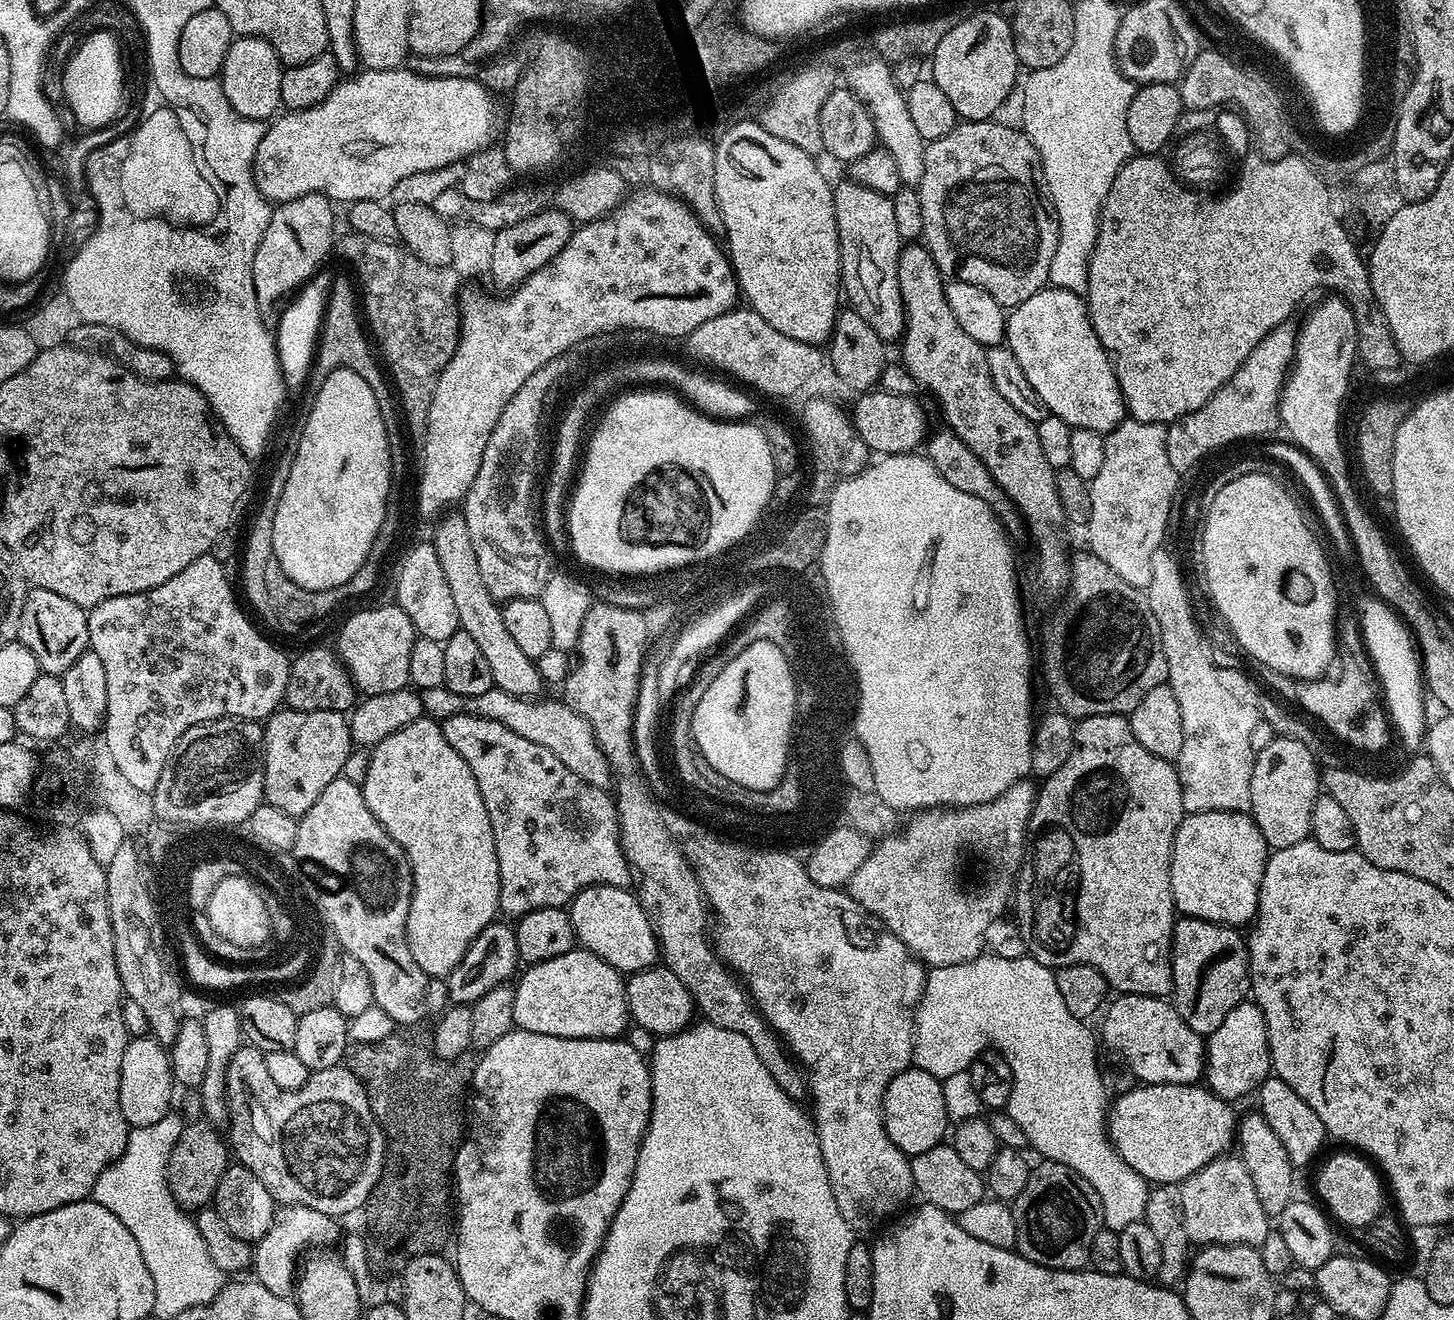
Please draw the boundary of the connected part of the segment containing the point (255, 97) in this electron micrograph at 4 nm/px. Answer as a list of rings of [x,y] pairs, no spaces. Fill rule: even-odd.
[[[242,36],[233,39],[226,54],[224,68],[218,77],[226,98],[242,118],[268,122],[281,111],[282,74],[285,65],[281,64],[274,46],[257,36]]]

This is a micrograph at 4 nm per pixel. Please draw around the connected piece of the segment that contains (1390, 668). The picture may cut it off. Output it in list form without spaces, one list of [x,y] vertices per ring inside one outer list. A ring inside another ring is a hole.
[[[1370,598],[1363,607],[1364,627],[1367,635],[1362,639],[1363,646],[1368,647],[1368,656],[1376,667],[1375,679],[1382,689],[1382,700],[1386,705],[1386,711],[1391,727],[1400,735],[1400,740],[1408,748],[1416,748],[1425,743],[1426,719],[1424,720],[1424,696],[1426,700],[1426,685],[1422,679],[1422,665],[1418,655],[1417,645],[1407,624],[1396,615],[1396,611],[1385,600]]]

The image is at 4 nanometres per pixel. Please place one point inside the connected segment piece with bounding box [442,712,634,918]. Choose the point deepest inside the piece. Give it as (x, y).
(555, 835)

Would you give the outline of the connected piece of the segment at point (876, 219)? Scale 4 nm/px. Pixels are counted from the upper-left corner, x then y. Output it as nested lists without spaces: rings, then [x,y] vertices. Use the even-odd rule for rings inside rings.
[[[845,179],[845,184],[836,184],[832,197],[836,211],[836,225],[838,226],[838,242],[840,243],[840,278],[842,292],[847,303],[885,342],[896,342],[904,335],[904,303],[902,294],[898,290],[898,258],[902,241],[898,234],[898,225],[894,222],[894,206],[892,197],[884,196],[878,190],[870,190]]]

